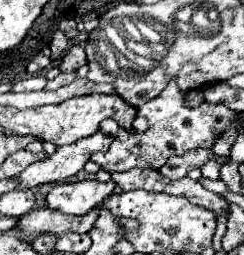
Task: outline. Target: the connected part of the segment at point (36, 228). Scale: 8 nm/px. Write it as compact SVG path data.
M41 207L41 209L33 209L27 215L17 219L17 229L23 231L23 235L27 237L37 237L43 233L51 233L55 237L61 237L65 233L89 233L89 229L93 227L93 223L97 221L97 211L89 211L87 215L81 217L73 217L73 215L65 215L61 211L53 211L49 207Z

